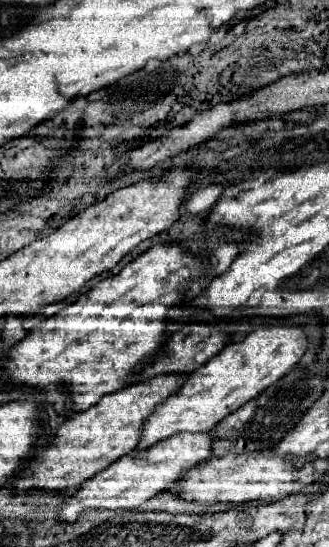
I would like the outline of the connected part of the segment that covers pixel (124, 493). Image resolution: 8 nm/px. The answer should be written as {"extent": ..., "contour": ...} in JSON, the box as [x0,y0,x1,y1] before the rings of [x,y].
{"extent":[61,431,213,521],"contour":[[[213,431],[205,433],[177,433],[161,443],[155,443],[147,449],[133,451],[117,459],[105,471],[97,473],[93,479],[87,479],[79,493],[69,497],[69,501],[61,507],[61,521],[77,521],[83,509],[135,509],[159,491],[173,491],[177,477],[185,475],[205,459],[213,455]]]}

